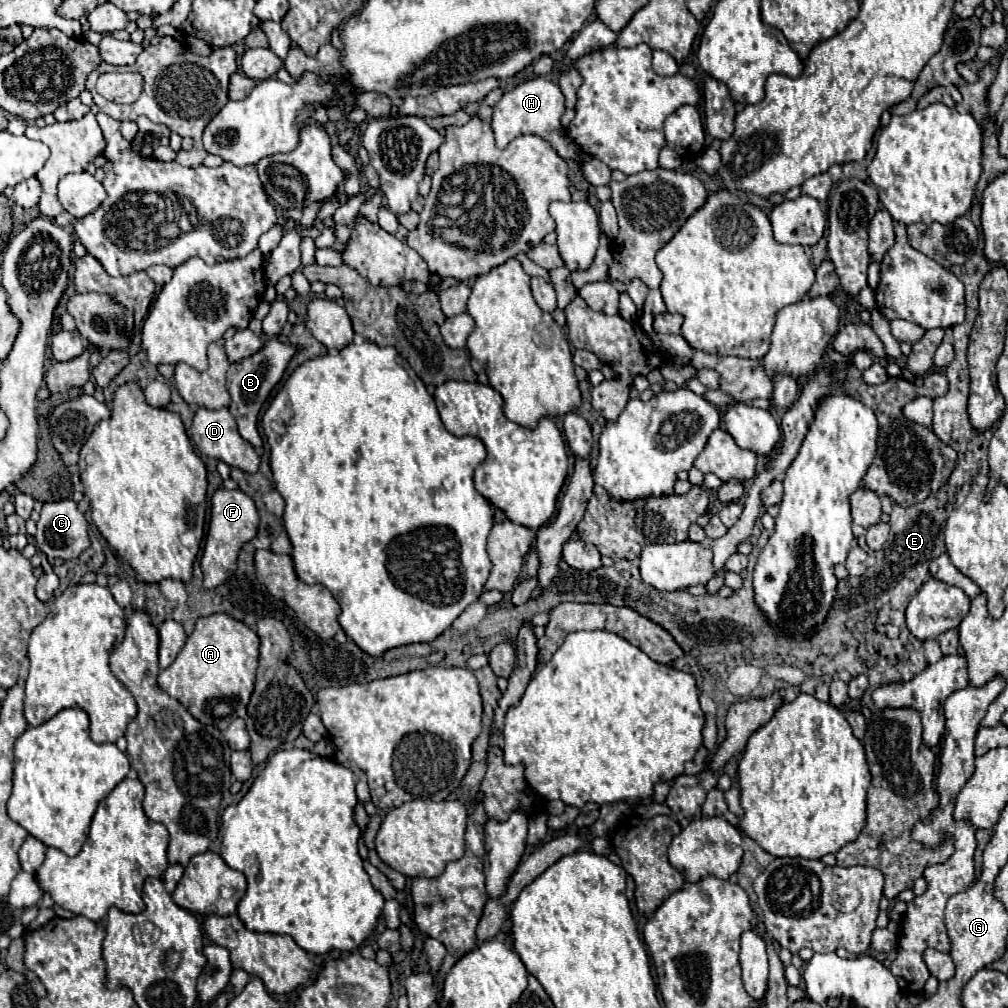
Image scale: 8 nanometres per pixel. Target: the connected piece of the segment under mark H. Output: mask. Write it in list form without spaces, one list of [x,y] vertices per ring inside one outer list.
[[[533,78],[527,82],[521,82],[515,86],[515,90],[505,92],[503,98],[495,104],[493,108],[493,118],[491,118],[491,128],[495,134],[495,144],[497,148],[505,148],[513,138],[521,134],[537,134],[545,138],[561,158],[575,158],[579,150],[567,150],[567,140],[565,132],[561,128],[561,114],[565,112],[565,96],[561,94],[559,86],[553,84],[547,78]]]

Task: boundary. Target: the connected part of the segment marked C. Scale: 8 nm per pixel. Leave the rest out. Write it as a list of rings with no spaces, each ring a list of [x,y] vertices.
[[[59,500],[59,502],[47,502],[41,508],[41,518],[37,522],[37,548],[47,556],[47,558],[63,558],[63,560],[73,560],[79,558],[89,546],[89,524],[83,516],[83,512],[77,508],[75,500]]]

